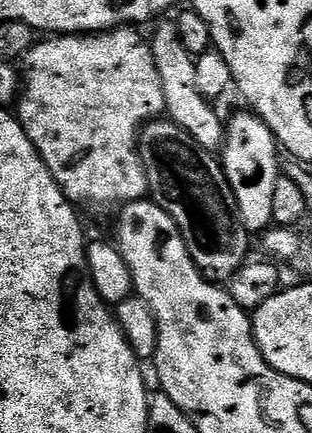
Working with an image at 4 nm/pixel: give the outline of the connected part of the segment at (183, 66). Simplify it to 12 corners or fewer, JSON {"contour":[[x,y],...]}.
{"contour":[[177,21],[149,39],[169,121],[211,152],[224,118],[194,86],[195,59]]}

